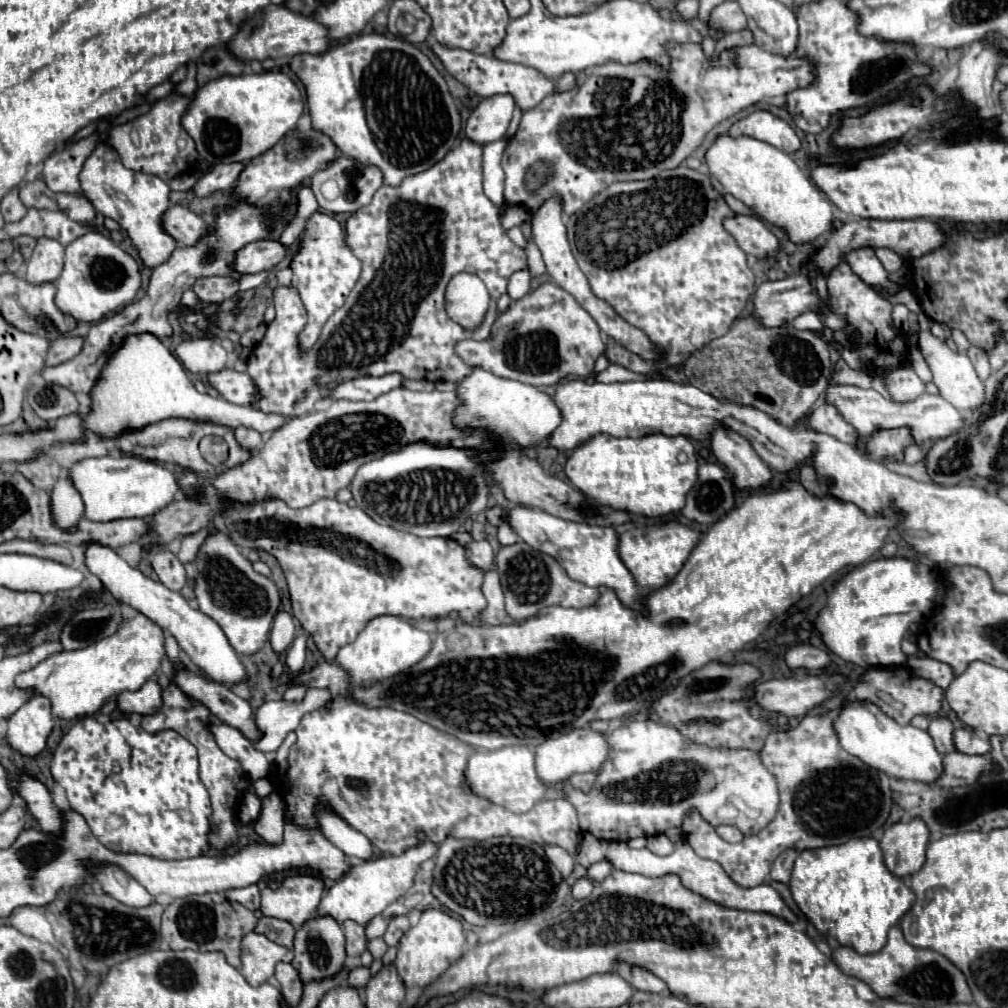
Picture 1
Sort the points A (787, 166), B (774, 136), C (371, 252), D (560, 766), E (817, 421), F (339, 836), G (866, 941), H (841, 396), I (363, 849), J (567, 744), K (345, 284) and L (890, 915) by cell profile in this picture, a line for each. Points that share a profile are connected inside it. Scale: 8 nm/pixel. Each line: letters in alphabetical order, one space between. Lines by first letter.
A
B
C
D J
E
F I
G L
H
K

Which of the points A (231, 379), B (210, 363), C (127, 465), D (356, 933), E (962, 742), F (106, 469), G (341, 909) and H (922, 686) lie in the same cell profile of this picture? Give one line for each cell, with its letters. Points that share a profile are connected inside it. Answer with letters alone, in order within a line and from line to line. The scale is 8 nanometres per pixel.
A
B
C F
D
E
G
H

